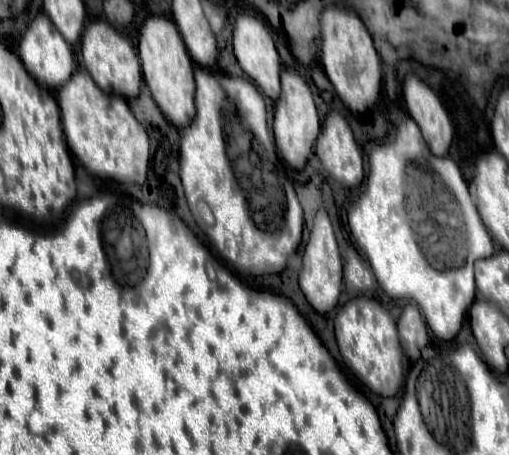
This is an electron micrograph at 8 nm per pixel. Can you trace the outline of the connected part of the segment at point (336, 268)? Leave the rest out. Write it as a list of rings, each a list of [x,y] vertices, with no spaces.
[[[320,209],[316,223],[312,227],[310,239],[306,243],[304,249],[304,257],[302,257],[302,271],[300,271],[300,287],[308,299],[308,303],[318,311],[318,313],[326,313],[330,309],[336,307],[338,297],[340,297],[340,285],[342,285],[342,257],[340,257],[340,249],[332,231],[332,223],[330,217],[324,209]]]

